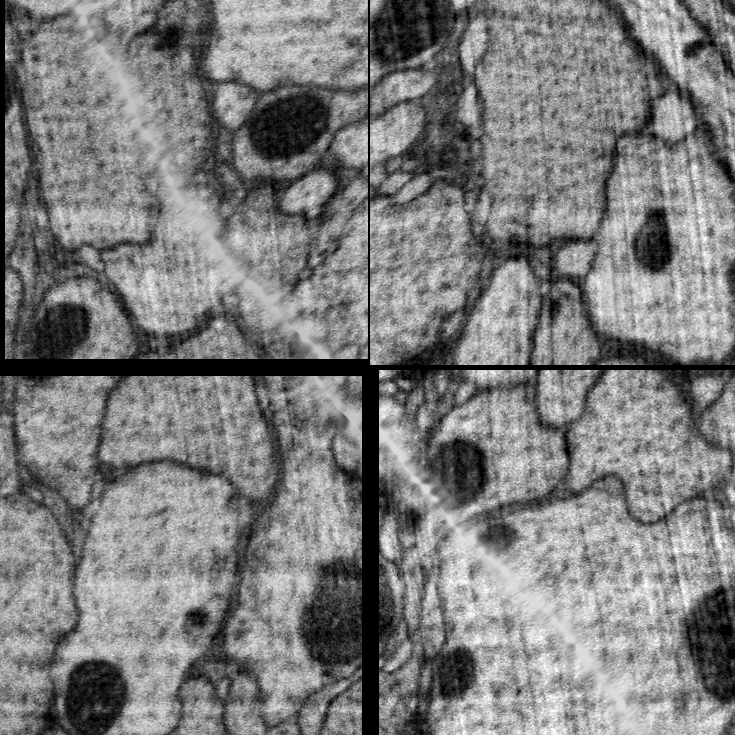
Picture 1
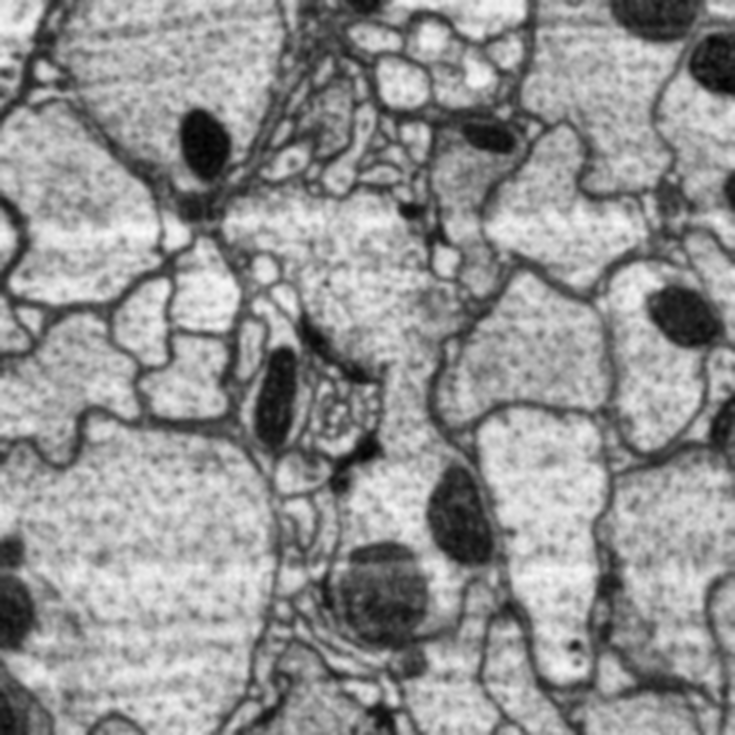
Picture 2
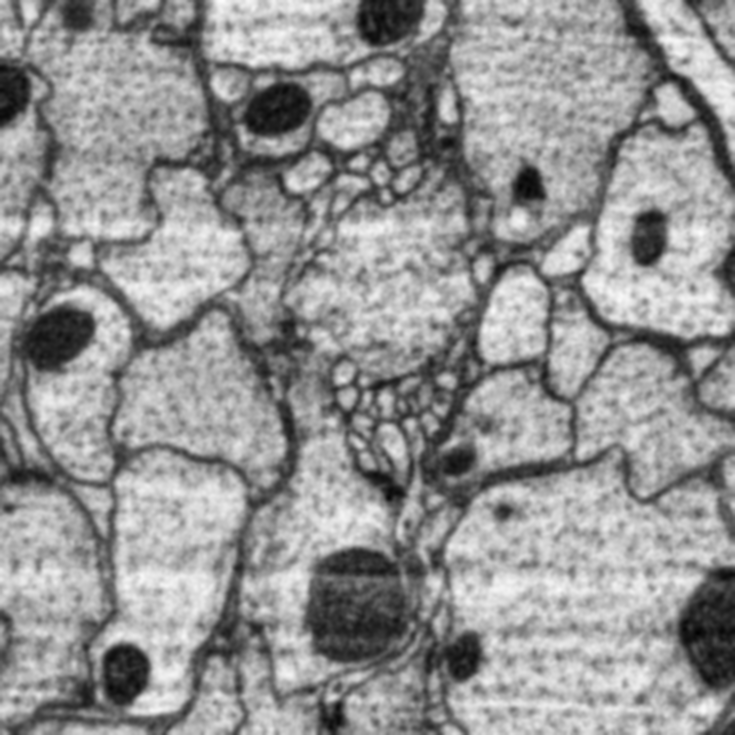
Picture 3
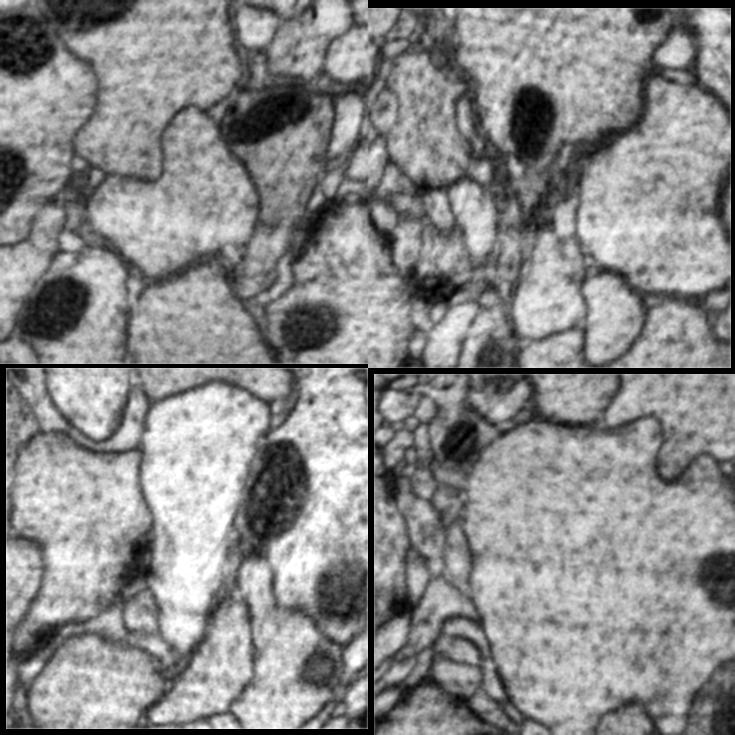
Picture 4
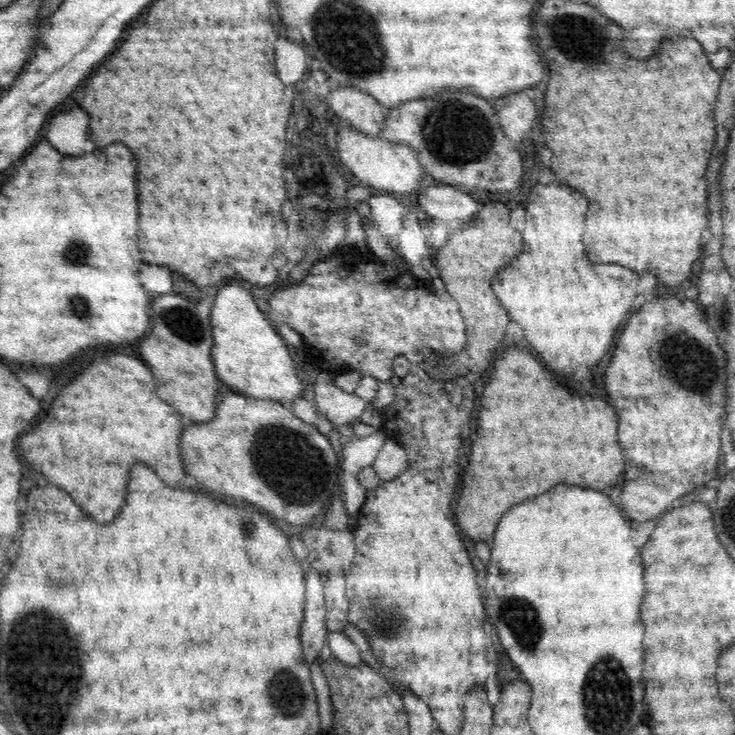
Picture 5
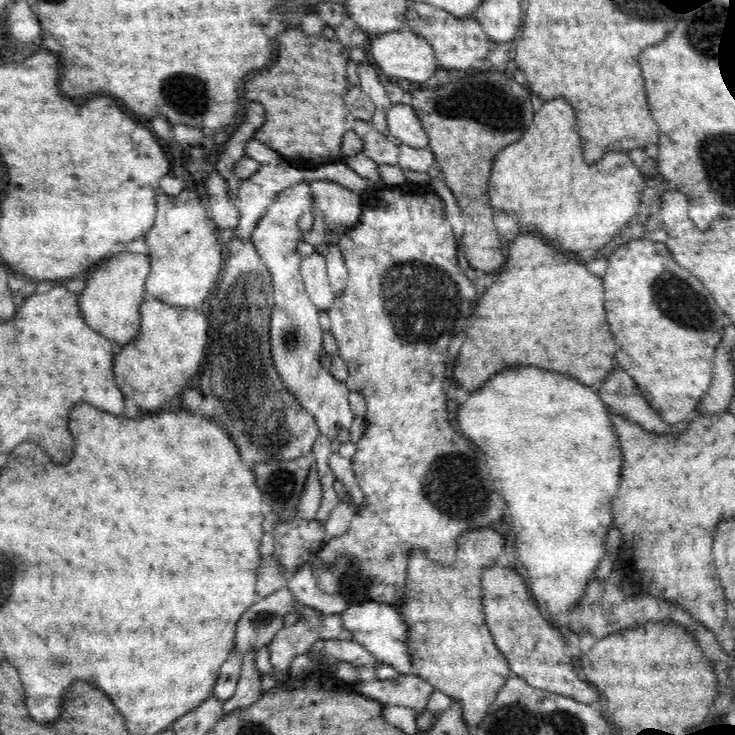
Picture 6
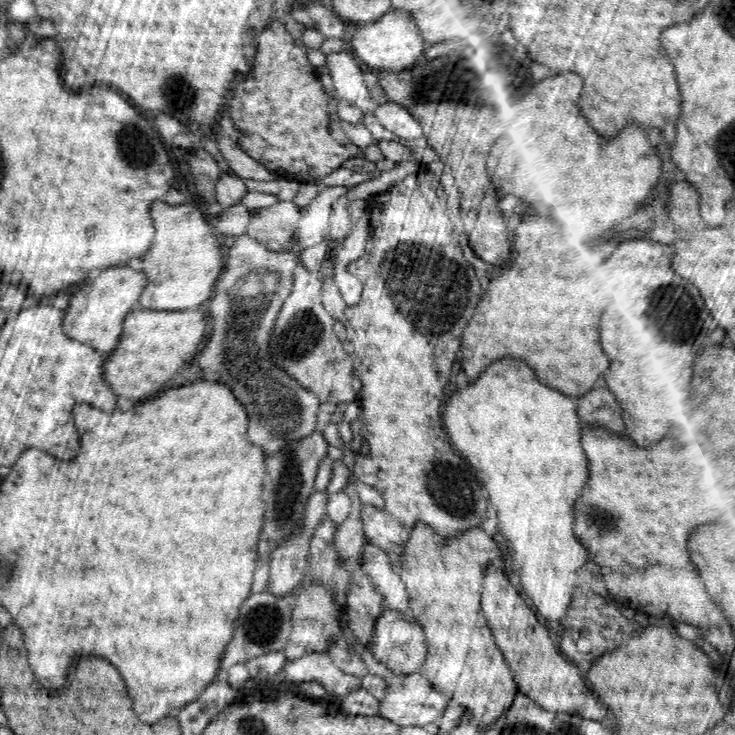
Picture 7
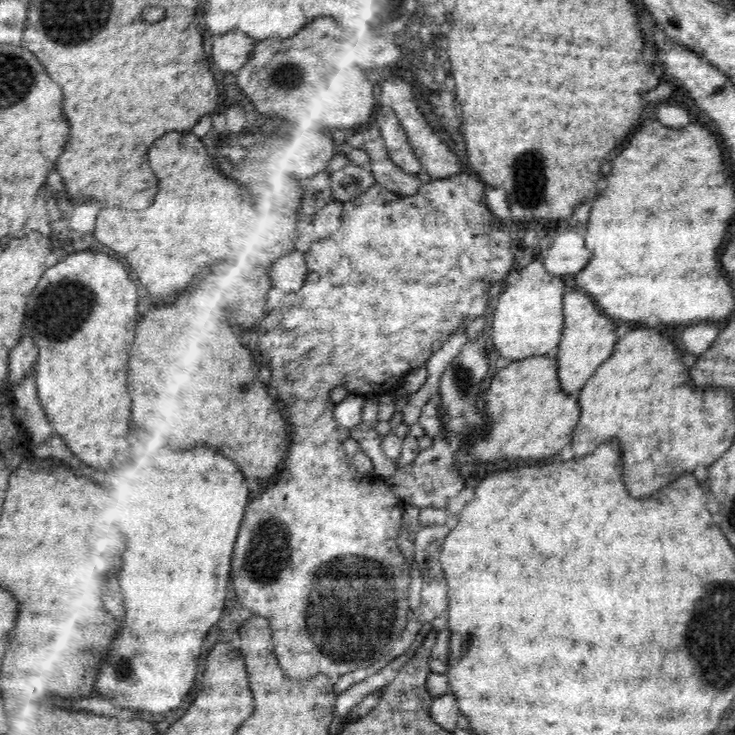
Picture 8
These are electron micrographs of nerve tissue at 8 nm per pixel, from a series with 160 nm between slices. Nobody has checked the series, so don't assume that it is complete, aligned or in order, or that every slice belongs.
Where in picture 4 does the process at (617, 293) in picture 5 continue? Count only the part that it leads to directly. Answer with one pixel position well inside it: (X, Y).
(202, 201)

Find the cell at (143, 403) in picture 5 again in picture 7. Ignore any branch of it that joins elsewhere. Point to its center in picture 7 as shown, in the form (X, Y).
(27, 378)

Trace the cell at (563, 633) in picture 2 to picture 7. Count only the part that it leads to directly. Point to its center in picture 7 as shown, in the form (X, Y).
(522, 441)

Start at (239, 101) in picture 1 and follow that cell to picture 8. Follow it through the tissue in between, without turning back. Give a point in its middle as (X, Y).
(230, 52)

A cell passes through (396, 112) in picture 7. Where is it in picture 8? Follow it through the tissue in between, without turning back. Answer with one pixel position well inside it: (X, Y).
(304, 154)

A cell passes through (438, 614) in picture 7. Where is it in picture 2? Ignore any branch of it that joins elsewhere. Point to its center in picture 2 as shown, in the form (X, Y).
(441, 683)

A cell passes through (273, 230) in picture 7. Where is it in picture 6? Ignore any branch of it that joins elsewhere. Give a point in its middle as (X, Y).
(296, 339)

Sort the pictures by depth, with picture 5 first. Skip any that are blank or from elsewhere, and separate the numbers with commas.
5, 1, 3, 8, 2, 4, 6, 7

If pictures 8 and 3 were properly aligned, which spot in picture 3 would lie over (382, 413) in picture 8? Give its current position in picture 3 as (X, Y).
(386, 402)

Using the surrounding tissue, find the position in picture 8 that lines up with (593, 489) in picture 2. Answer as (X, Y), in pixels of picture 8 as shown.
(136, 507)

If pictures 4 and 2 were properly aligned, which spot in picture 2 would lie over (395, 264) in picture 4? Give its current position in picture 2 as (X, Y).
(345, 228)

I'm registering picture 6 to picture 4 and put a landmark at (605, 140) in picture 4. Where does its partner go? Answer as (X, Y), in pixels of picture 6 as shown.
(116, 134)

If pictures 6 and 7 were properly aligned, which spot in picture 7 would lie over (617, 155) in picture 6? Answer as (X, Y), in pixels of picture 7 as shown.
(633, 154)

